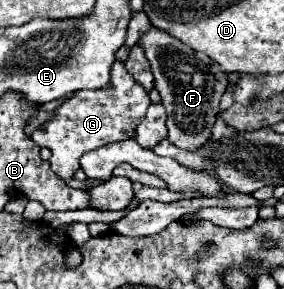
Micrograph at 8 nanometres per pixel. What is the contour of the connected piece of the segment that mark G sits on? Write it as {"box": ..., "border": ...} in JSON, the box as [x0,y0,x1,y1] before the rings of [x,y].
{"box":[32,62,150,180],"border":[[[114,62],[112,88],[108,88],[108,90],[80,90],[74,98],[66,100],[56,110],[56,116],[50,122],[40,126],[32,134],[32,140],[38,146],[46,146],[52,150],[52,160],[50,160],[52,170],[62,180],[70,180],[70,178],[74,178],[74,172],[80,168],[78,160],[84,152],[96,150],[96,148],[106,146],[110,142],[132,138],[138,122],[146,114],[148,104],[150,104],[148,92],[126,72],[122,62]]]}

